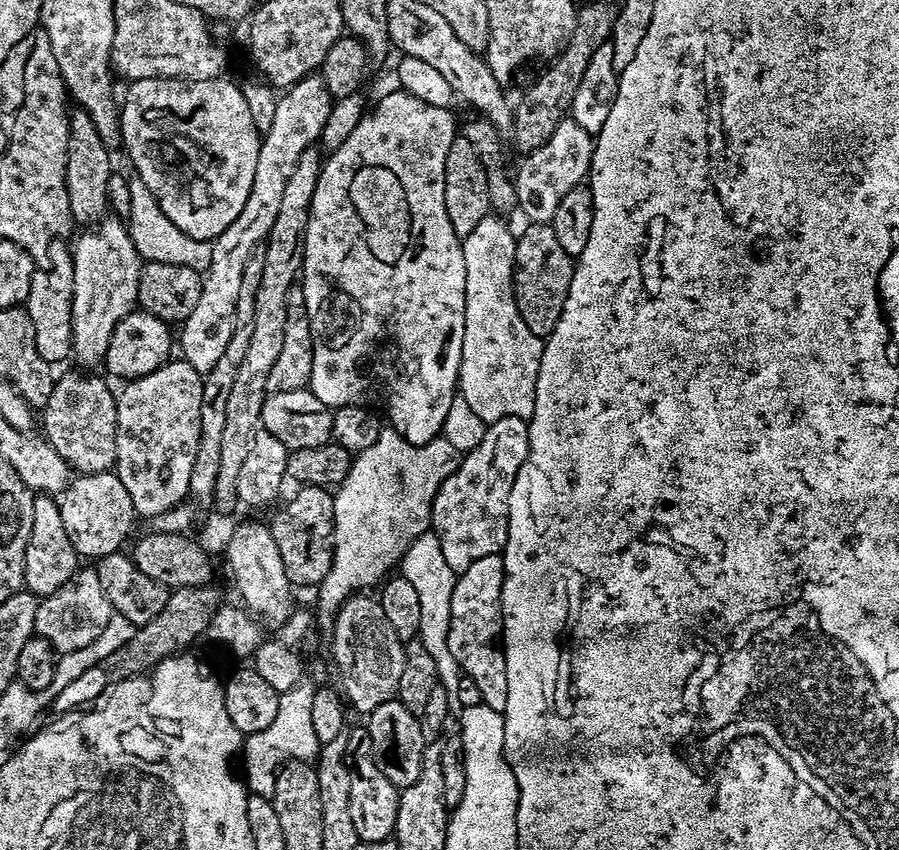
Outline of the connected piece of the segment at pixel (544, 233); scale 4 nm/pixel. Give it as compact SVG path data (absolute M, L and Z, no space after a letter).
M551 223L527 225L524 233L516 236L516 267L512 270L512 293L530 334L546 338L562 318L562 306L570 294L574 271L574 257L562 250Z

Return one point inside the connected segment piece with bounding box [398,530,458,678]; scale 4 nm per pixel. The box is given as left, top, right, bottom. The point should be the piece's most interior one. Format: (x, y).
(422, 564)

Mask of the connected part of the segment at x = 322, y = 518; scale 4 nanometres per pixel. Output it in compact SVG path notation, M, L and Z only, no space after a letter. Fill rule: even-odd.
M300 486L288 500L288 505L270 520L272 537L282 554L288 580L304 588L320 585L331 568L335 554L335 516L333 493L318 486Z

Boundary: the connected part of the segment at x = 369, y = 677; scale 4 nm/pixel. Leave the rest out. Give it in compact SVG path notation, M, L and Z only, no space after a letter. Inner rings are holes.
M353 594L344 601L336 614L336 625L334 626L334 638L331 663L336 663L340 671L340 680L344 683L343 695L347 703L352 704L361 714L373 712L382 702L393 699L396 695L398 678L402 678L402 666L404 665L404 644L394 634L394 626L386 619L382 611L379 599L366 596L368 594Z

